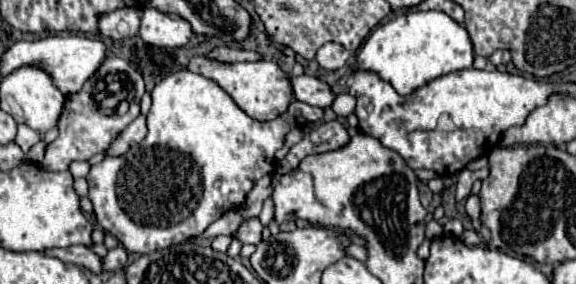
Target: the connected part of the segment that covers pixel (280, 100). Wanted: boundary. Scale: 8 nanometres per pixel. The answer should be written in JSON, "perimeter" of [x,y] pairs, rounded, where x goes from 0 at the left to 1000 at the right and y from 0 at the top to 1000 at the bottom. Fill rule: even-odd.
{"perimeter":[[[337,197],[330,204],[326,246],[337,261],[351,261],[375,296],[382,296],[406,359],[441,423],[476,423],[510,352],[503,324],[503,268],[472,211],[444,211],[444,218],[413,218],[413,225],[389,225],[378,211],[368,211],[361,197]],[[472,275],[472,282],[469,282]]]}

